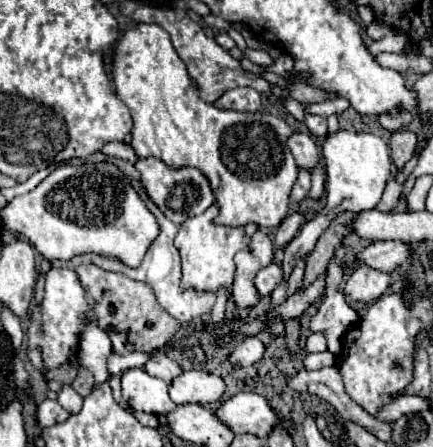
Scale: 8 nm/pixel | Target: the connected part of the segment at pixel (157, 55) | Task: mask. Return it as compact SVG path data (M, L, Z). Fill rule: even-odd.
M138 23L122 35L114 47L112 79L116 95L128 105L134 121L132 147L136 155L158 157L172 169L178 169L178 165L194 165L196 169L202 169L210 181L210 187L214 189L218 205L218 217L214 223L228 227L240 227L248 223L256 223L258 227L278 227L282 223L288 213L288 195L298 171L296 161L286 145L286 139L294 129L286 121L266 113L220 111L214 105L202 101L198 95L198 85L194 85L194 79L190 73L186 73L186 65L182 65L182 59L170 43L170 35L154 23Z

